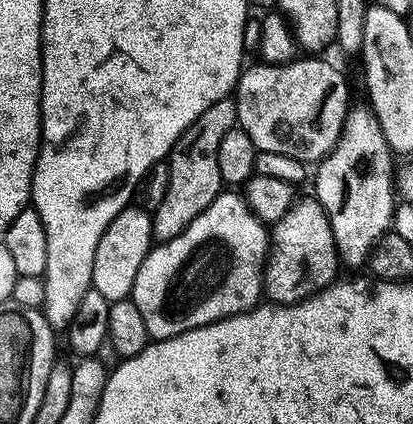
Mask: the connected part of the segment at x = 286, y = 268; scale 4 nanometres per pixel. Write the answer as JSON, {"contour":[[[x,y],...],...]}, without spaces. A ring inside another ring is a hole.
{"contour":[[[298,201],[293,209],[278,220],[275,223],[275,242],[281,247],[278,250],[276,247],[275,261],[267,274],[267,294],[277,301],[274,303],[285,308],[301,304],[314,299],[326,286],[334,285],[338,281],[339,259],[335,236],[331,232],[325,210],[316,201]]]}

